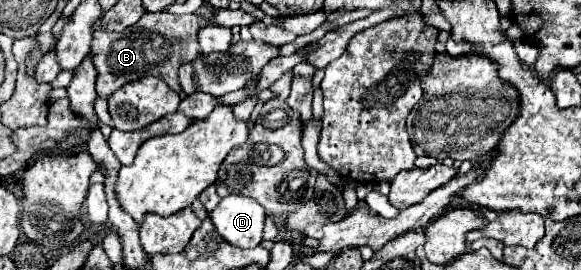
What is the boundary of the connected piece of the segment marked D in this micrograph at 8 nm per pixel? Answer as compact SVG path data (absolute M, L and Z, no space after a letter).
M235 194L219 202L219 206L209 214L215 230L233 246L255 248L263 242L265 210L255 200Z

